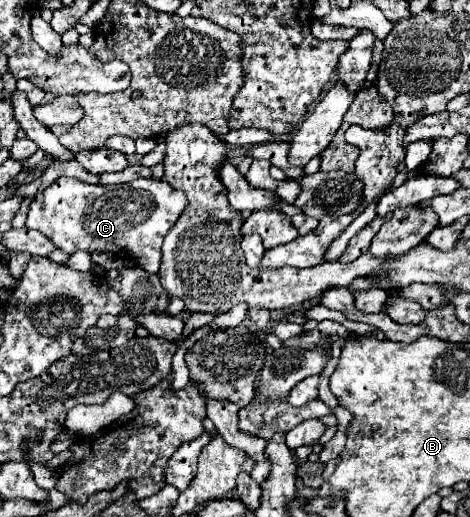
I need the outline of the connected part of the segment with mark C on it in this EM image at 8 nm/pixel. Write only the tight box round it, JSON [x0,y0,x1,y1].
[25,178,187,274]

